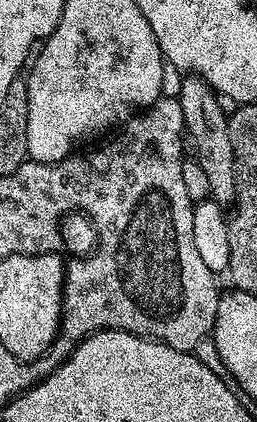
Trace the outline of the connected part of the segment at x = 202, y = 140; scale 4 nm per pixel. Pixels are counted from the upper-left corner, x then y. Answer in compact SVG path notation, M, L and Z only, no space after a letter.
M188 72L181 80L179 95L184 117L184 132L187 141L192 141L191 157L206 172L212 189L211 201L225 208L231 207L236 200L236 169L234 168L234 150L230 148L228 114L218 106L217 91L213 90L204 78Z

